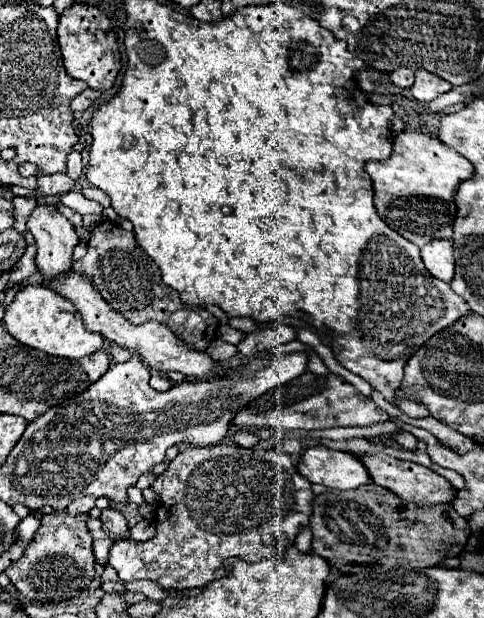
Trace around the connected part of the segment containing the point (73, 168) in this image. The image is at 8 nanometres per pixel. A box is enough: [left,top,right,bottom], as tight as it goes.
[66,152,82,180]

